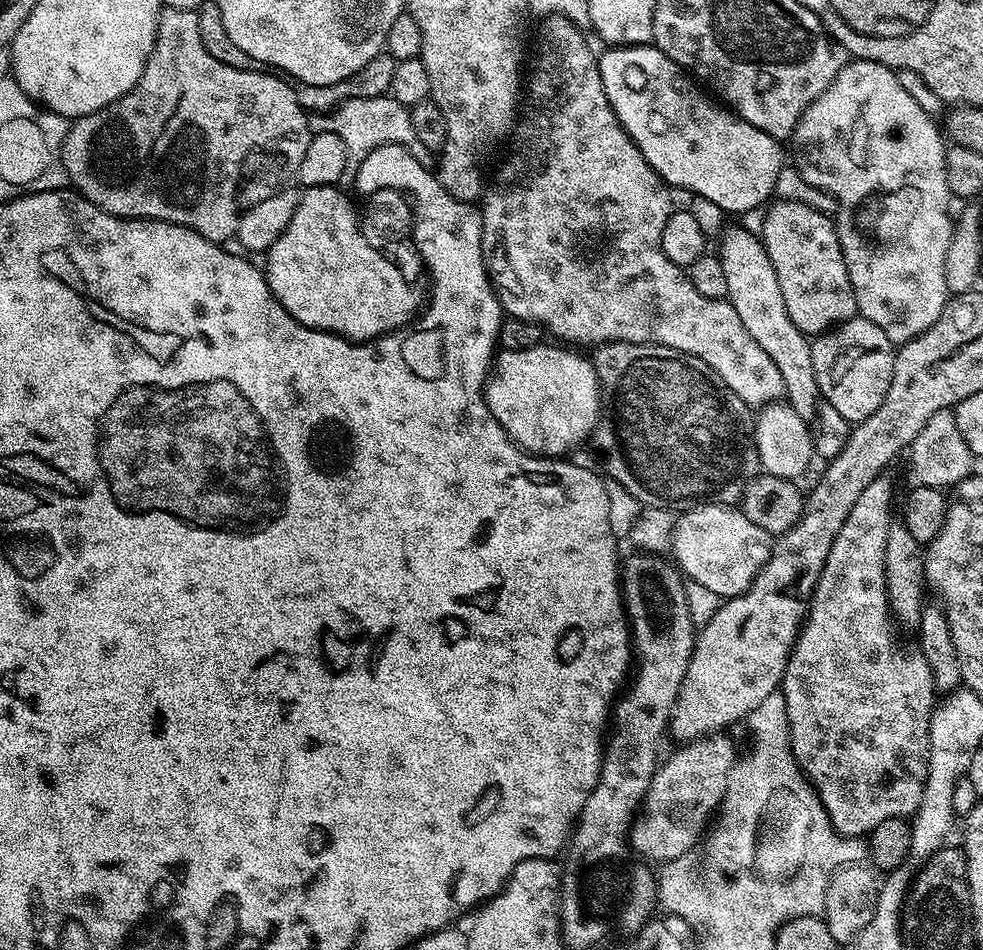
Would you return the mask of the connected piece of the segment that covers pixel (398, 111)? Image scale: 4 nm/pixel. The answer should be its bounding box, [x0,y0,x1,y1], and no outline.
[330,94,434,169]

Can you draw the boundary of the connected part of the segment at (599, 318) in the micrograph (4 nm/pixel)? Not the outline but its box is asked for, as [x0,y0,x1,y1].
[482,19,784,406]

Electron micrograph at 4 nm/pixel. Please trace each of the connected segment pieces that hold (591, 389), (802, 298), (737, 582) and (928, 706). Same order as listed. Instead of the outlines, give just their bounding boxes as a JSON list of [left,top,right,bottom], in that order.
[[484,344,600,458],[762,202,857,334],[670,502,773,598],[782,474,938,838]]

